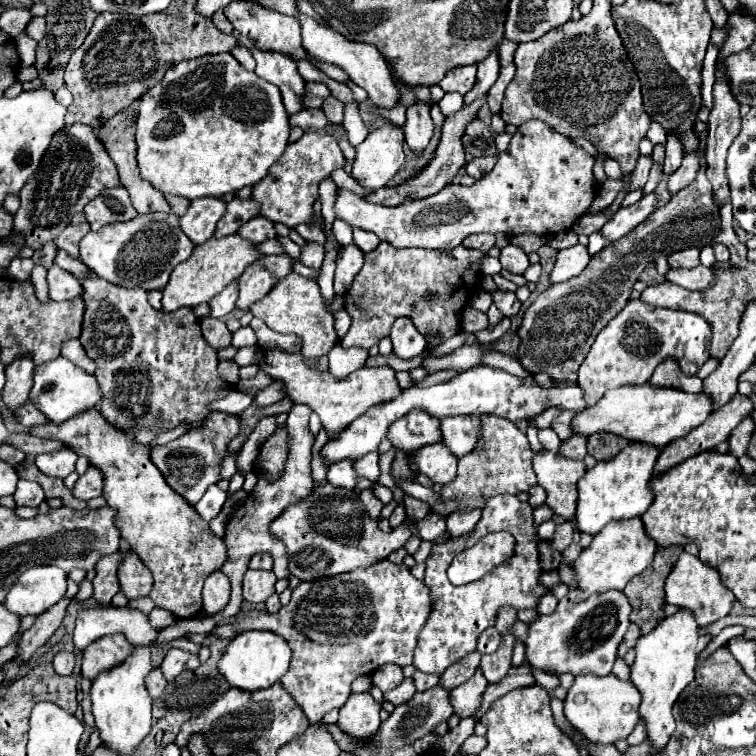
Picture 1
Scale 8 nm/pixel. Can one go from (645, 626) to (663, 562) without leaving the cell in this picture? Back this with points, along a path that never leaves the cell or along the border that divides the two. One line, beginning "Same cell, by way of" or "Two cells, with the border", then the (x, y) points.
Same cell, by way of (655, 595)

